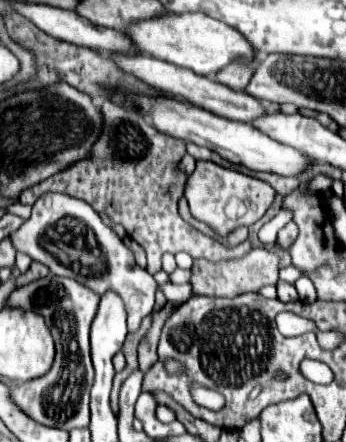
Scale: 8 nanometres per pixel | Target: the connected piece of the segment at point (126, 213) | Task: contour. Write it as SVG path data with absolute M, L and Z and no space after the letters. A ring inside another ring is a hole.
M110 100L102 104L102 114L104 132L94 144L92 154L68 170L26 188L18 196L20 202L34 204L36 196L42 196L44 192L62 192L88 202L96 212L106 212L114 222L122 224L128 236L146 250L146 270L150 274L160 270L160 258L164 252L176 254L184 250L192 258L204 258L210 262L240 258L238 246L222 246L218 240L194 230L178 214L178 198L184 192L186 176L176 170L176 164L186 154L186 142L160 134L144 118Z

